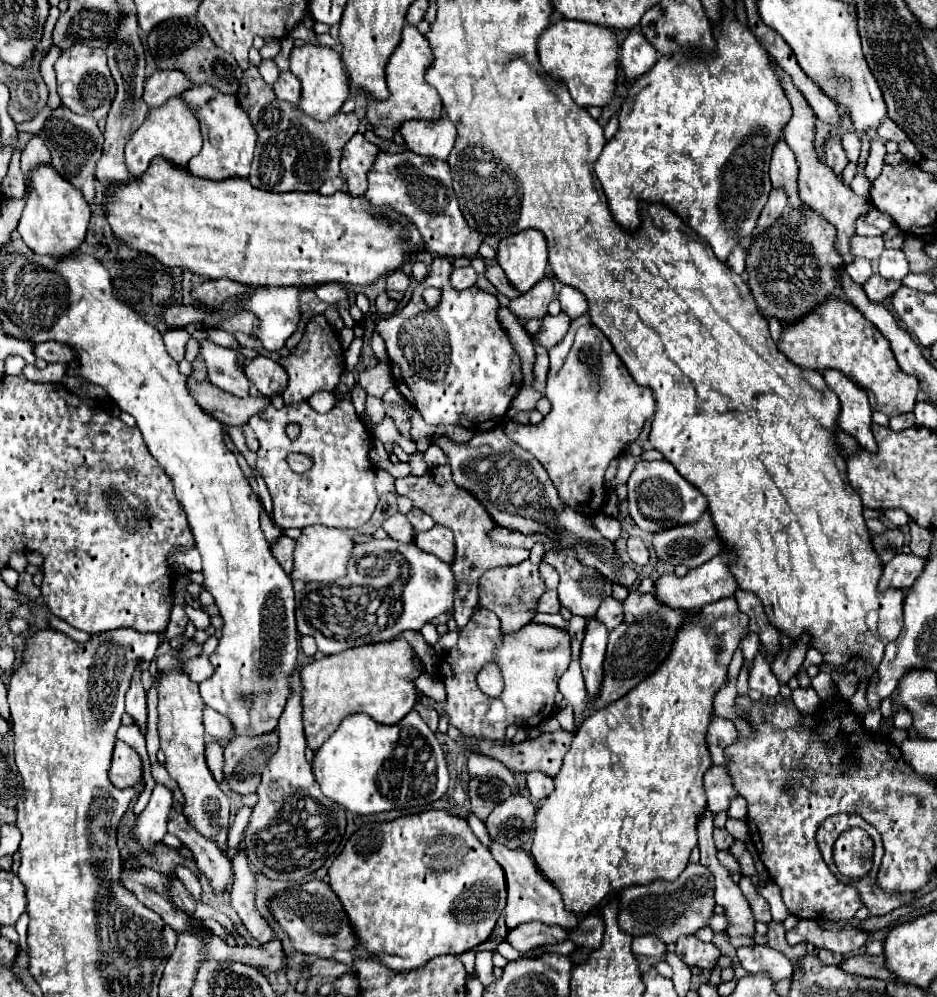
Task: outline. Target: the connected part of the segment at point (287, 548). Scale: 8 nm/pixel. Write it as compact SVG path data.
M286 535L272 547L278 563L282 565L282 569L286 573L292 573L292 567L294 567L294 563L292 563L292 551L294 551L294 547L296 547L296 541L290 539L290 537L286 537Z

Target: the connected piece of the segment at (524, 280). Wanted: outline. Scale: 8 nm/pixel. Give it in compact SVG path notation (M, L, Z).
M536 229L520 231L504 237L498 247L498 265L504 269L510 283L526 293L548 269L548 243Z

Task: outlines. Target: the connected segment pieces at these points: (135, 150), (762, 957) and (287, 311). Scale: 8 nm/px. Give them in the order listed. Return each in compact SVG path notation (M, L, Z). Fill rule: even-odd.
M176 97L176 99L168 99L160 107L150 109L146 121L136 129L136 133L126 143L124 157L126 157L126 167L130 171L130 177L140 179L146 173L152 159L164 157L168 163L184 169L190 157L194 157L196 151L200 151L200 147L202 147L202 137L198 129L198 119L194 119L192 111L188 111L188 107L184 107L184 103Z
M750 945L750 947L738 947L736 955L740 959L740 965L748 973L766 971L770 973L772 981L782 981L792 977L792 963L786 955L780 951L768 947L768 945Z
M260 287L254 289L254 295L248 295L240 301L240 309L250 311L258 319L258 331L256 337L262 341L262 347L268 351L280 351L288 337L292 337L300 323L300 293L306 291L306 287Z

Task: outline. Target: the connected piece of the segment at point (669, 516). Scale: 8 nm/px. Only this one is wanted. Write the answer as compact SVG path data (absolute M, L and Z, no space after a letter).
M642 461L628 479L628 509L634 523L648 533L660 533L678 525L694 523L708 509L706 497L688 483L668 461Z

